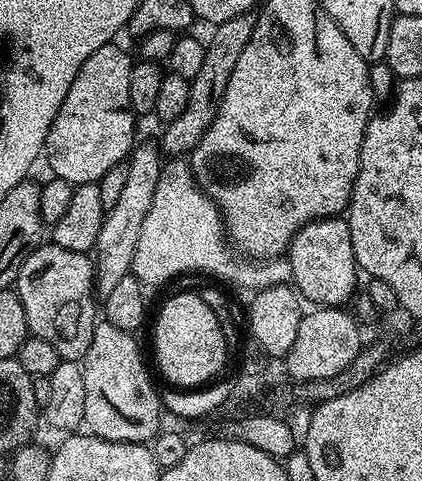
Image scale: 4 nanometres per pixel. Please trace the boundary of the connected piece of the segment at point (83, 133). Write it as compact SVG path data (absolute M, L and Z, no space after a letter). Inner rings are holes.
M114 42L106 43L81 65L47 134L45 163L47 159L50 174L72 185L98 183L109 169L120 166L130 156L131 148L137 142L137 116L129 101L133 59L115 46Z

